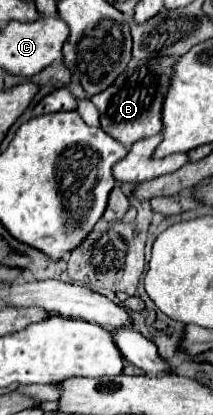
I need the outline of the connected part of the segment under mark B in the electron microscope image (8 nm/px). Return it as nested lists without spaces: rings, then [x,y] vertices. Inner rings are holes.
[[[152,57],[140,61],[132,59],[126,65],[126,71],[118,75],[114,85],[92,97],[92,103],[100,111],[102,129],[120,141],[126,149],[130,149],[136,141],[158,135],[162,131],[162,101],[170,89],[176,61],[178,57]]]

